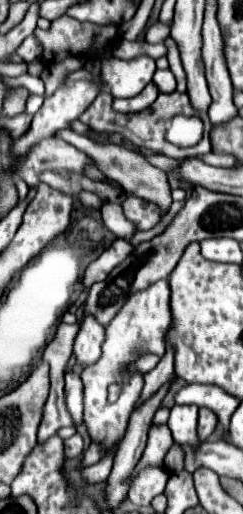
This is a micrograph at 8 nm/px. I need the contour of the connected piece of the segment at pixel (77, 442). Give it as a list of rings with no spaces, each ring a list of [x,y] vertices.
[[[76,432],[74,436],[70,436],[68,440],[64,440],[64,452],[66,452],[66,458],[76,458],[80,456],[84,450],[84,440],[82,436]]]

